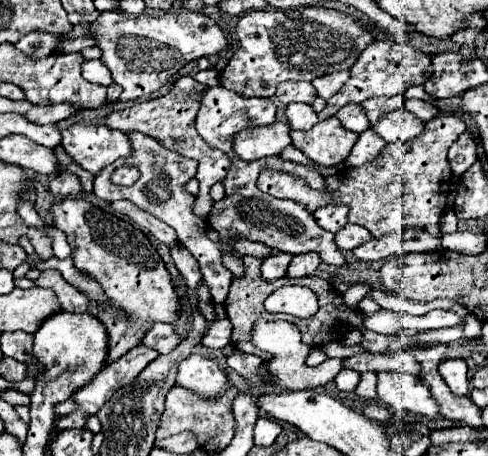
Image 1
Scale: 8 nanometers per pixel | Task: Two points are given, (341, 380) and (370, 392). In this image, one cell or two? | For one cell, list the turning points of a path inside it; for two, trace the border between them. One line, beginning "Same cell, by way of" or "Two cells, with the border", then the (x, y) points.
Two cells, with the border (355, 392), (356, 387), (360, 382), (361, 374)

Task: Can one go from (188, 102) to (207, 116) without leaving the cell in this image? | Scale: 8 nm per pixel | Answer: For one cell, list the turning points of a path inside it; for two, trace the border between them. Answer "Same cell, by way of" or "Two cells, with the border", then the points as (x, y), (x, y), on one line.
Two cells, with the border (209, 88), (204, 93), (202, 106), (196, 117), (196, 131), (212, 149), (219, 149), (228, 153)

